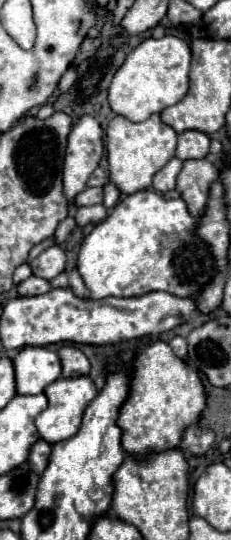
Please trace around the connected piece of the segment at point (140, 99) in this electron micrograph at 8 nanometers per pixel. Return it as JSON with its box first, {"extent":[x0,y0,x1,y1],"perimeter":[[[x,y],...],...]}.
{"extent":[108,35,190,121],"perimeter":[[[164,35],[160,39],[144,39],[114,75],[114,81],[108,89],[112,111],[130,121],[146,121],[152,113],[162,113],[166,107],[180,103],[190,85],[190,59],[190,45],[182,37]]]}

